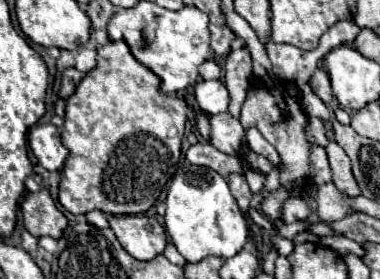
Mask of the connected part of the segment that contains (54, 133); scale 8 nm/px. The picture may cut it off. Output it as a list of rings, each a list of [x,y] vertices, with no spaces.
[[[51,123],[29,129],[29,147],[47,171],[61,171],[69,157],[69,149],[61,143],[59,129]]]

